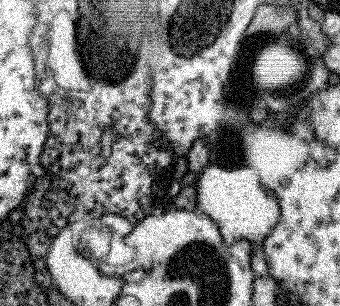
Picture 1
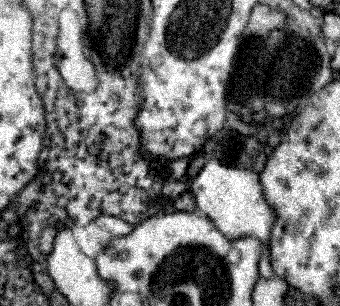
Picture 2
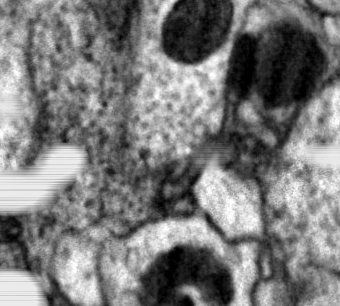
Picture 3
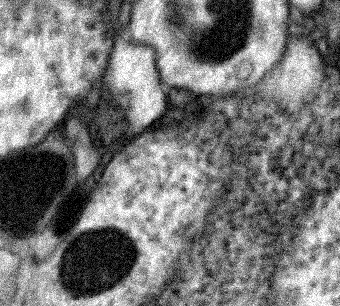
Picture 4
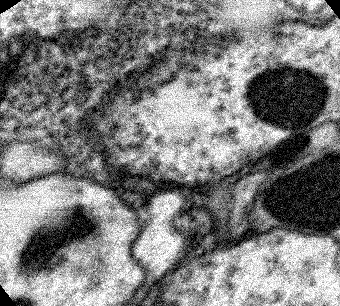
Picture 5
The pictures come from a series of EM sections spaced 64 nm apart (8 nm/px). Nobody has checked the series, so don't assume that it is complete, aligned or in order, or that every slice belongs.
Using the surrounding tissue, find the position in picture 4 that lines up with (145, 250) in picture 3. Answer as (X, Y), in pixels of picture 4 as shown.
(230, 73)

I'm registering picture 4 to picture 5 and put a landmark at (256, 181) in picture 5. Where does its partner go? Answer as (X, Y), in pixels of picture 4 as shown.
(81, 172)

